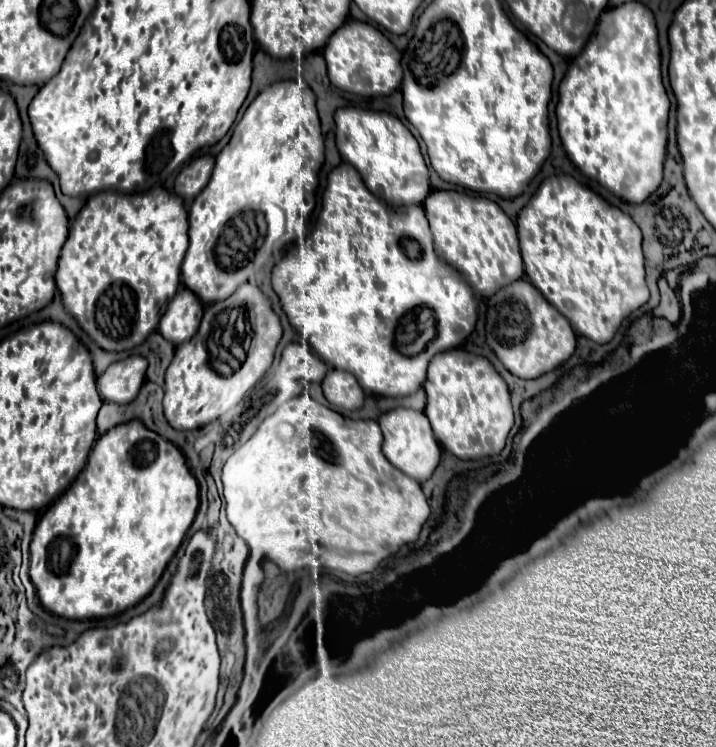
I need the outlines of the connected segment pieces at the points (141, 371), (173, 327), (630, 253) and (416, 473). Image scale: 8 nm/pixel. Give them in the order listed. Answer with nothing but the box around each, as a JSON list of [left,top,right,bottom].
[[98,356,148,404],[158,286,204,344],[516,174,650,344],[378,408,440,482]]

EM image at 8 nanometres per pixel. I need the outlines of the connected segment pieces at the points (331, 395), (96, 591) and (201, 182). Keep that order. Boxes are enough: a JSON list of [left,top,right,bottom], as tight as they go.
[[322,370,364,410],[30,420,198,620],[174,154,214,200]]

